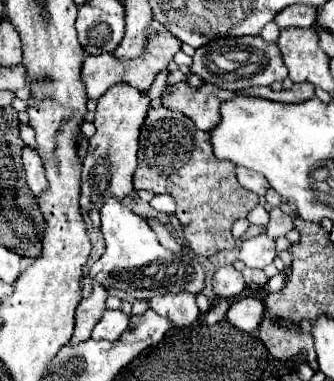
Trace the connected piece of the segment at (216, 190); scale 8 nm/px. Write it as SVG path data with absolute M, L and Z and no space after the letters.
M164 106L150 110L142 124L134 188L146 188L154 194L170 194L176 202L176 216L182 222L188 248L196 256L206 258L236 246L230 232L232 224L238 218L246 218L258 204L258 196L238 184L236 166L212 156L208 132L200 132L184 114Z

